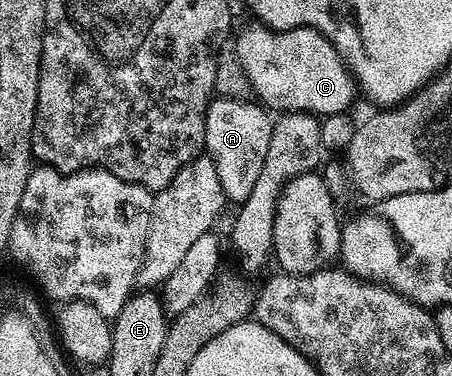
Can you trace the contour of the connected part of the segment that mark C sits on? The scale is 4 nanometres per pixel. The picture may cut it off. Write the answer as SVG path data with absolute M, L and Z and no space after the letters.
M254 23L248 29L243 29L237 36L234 38L233 44L235 47L235 55L238 57L241 67L245 71L245 75L249 79L251 84L252 92L254 96L258 98L260 102L268 110L271 111L308 111L316 115L328 115L328 114L344 114L347 108L351 105L351 99L357 95L357 86L356 82L352 77L351 72L349 71L347 65L344 64L344 59L342 55L335 49L333 43L325 37L325 35L319 33L315 29L310 29L306 27L272 27L262 23Z

